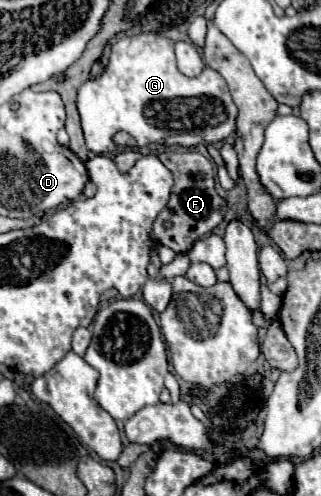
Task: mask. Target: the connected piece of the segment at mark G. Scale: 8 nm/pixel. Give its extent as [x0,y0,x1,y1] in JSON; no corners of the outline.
[76,32,238,156]

